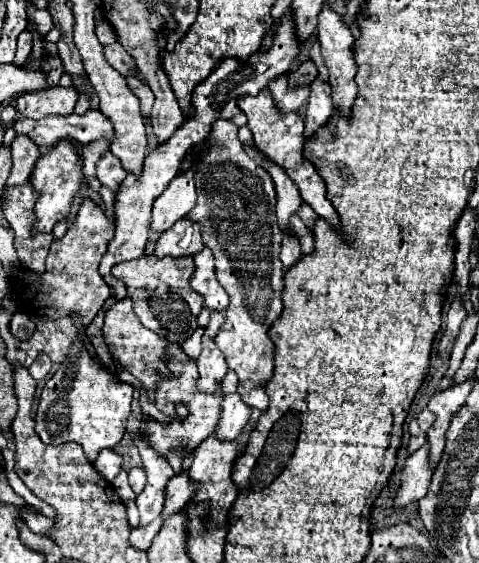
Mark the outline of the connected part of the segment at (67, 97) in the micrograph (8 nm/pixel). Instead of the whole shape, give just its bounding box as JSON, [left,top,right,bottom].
[17,87,77,119]

